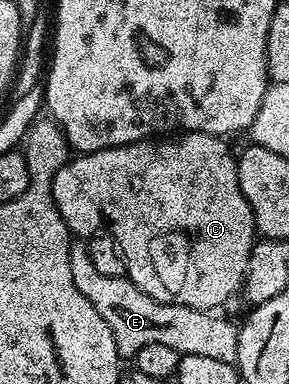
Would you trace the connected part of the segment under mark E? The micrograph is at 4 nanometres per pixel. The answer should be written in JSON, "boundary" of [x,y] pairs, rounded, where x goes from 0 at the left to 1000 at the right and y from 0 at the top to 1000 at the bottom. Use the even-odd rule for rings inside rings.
{"boundary":[[[249,633],[239,661],[239,703],[253,703],[253,734],[294,779],[363,828],[391,880],[405,891],[415,930],[460,932],[488,901],[599,901],[630,924],[709,922],[720,932],[765,932],[765,943],[810,948],[820,932],[824,852],[785,833],[754,833],[727,810],[654,797],[564,792],[502,766],[439,719],[377,724],[343,711],[308,672],[298,633]]]}

